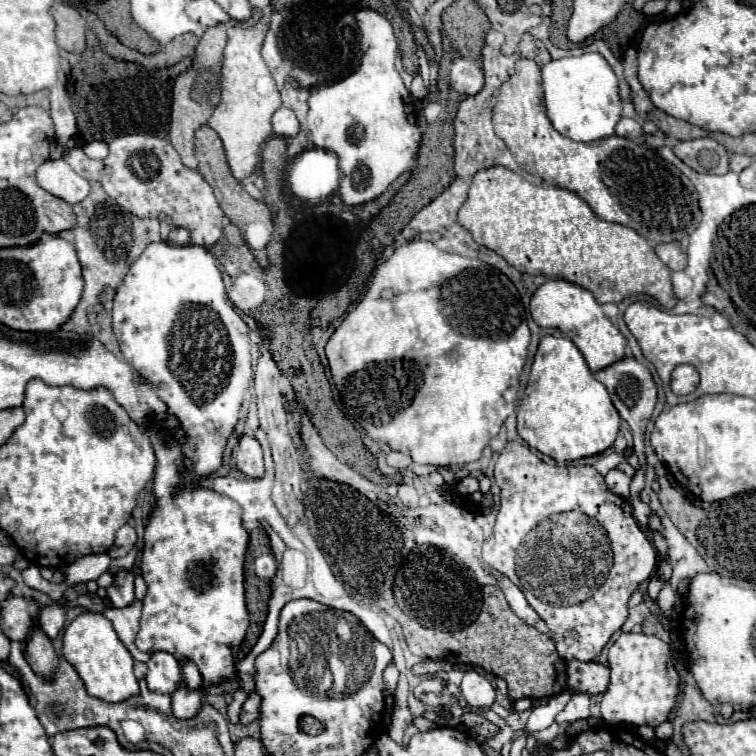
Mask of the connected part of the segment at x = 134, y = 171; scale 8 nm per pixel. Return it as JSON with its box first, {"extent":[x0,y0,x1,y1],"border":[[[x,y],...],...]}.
{"extent":[64,134,224,246],"border":[[[126,134],[114,138],[110,144],[110,154],[104,160],[88,158],[82,148],[72,148],[64,154],[64,160],[86,180],[96,180],[102,184],[106,194],[116,200],[116,204],[138,218],[156,218],[180,228],[190,230],[192,244],[214,246],[224,228],[224,212],[220,210],[212,186],[202,178],[200,172],[188,170],[174,146],[166,138],[148,134]]]}

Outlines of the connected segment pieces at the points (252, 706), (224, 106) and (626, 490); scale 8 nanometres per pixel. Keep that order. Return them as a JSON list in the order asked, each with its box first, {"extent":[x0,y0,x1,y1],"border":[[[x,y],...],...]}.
[{"extent":[240,692,260,724],"border":[[[252,692],[248,696],[248,700],[244,702],[242,706],[242,712],[240,712],[240,722],[242,724],[250,724],[254,720],[258,720],[258,706],[260,706],[260,696],[256,692]]]},{"extent":[208,2,282,180],"border":[[[264,2],[264,16],[258,20],[258,24],[256,26],[252,26],[252,28],[240,28],[240,26],[232,26],[230,30],[228,30],[228,44],[226,44],[226,50],[224,50],[224,62],[222,62],[222,100],[220,100],[220,104],[216,106],[216,110],[214,110],[214,114],[210,116],[210,120],[208,120],[208,126],[212,128],[212,130],[216,130],[216,134],[220,136],[220,140],[222,140],[222,144],[224,144],[224,150],[226,150],[226,156],[228,156],[228,164],[230,164],[230,170],[232,170],[232,174],[234,174],[234,178],[236,180],[244,180],[246,176],[250,176],[252,172],[254,172],[254,168],[256,168],[256,164],[260,162],[260,150],[262,150],[262,144],[274,134],[272,132],[272,114],[282,106],[282,100],[280,97],[280,91],[278,88],[282,88],[282,86],[278,86],[276,82],[274,82],[274,78],[272,78],[272,74],[270,74],[270,70],[268,70],[268,66],[264,64],[264,60],[262,60],[262,56],[260,56],[260,50],[262,50],[262,42],[264,42],[264,36],[266,36],[266,32],[268,32],[268,22],[270,22],[270,16],[272,16],[272,6],[270,6],[270,2],[266,4]]]},{"extent":[606,470,630,498],"border":[[[610,470],[608,474],[606,474],[606,484],[608,484],[608,488],[614,492],[614,494],[618,494],[618,496],[622,496],[622,498],[628,498],[630,496],[630,478],[624,474],[624,472],[620,472],[620,470]]]}]

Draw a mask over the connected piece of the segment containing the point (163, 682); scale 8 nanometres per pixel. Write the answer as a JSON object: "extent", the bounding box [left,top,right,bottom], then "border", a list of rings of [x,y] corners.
{"extent":[146,652,182,694],"border":[[[152,652],[146,668],[146,684],[156,694],[172,694],[182,678],[178,660],[168,652]]]}

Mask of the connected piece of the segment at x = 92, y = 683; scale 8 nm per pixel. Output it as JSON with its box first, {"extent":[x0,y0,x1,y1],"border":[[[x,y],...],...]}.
{"extent":[64,612,138,702],"border":[[[84,612],[76,616],[64,630],[64,658],[80,674],[88,694],[104,702],[122,702],[138,694],[138,682],[134,676],[134,658],[118,638],[112,622],[102,612]]]}

